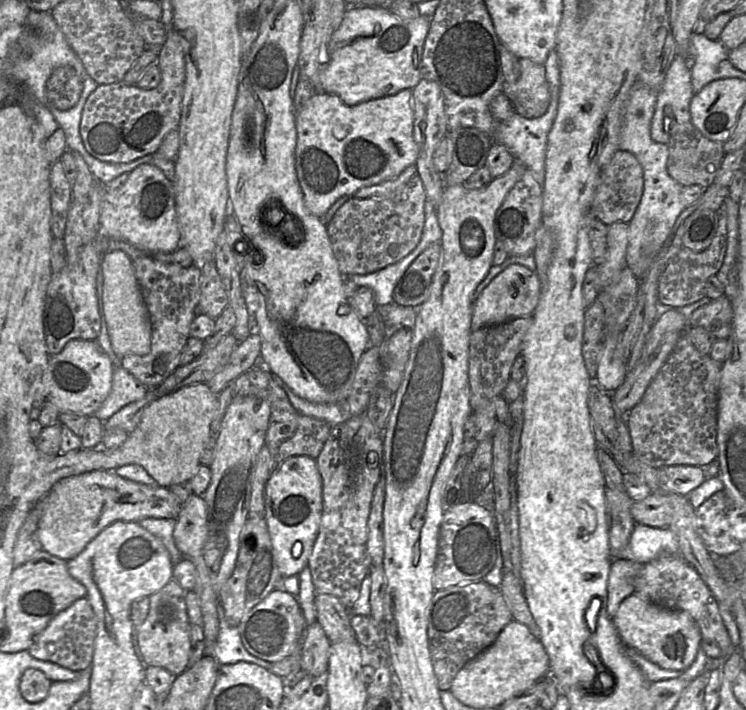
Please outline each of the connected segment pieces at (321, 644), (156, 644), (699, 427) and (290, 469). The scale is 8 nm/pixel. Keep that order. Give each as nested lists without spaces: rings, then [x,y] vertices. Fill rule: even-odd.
[[[321,624],[308,625],[302,639],[301,669],[306,675],[319,676],[328,671],[331,641]]]
[[[171,579],[163,588],[149,596],[147,618],[135,628],[144,664],[162,667],[174,676],[181,675],[189,666],[191,638],[186,592],[174,579]]]
[[[688,329],[651,381],[640,401],[627,414],[633,455],[654,468],[671,465],[706,467],[717,461],[717,416],[722,364],[700,353],[692,344]]]
[[[292,456],[278,465],[268,478],[264,489],[265,518],[270,534],[274,557],[282,578],[298,575],[306,566],[313,550],[318,535],[322,511],[322,477],[318,470],[317,462],[309,456]],[[296,542],[300,542],[302,553],[294,557],[292,548]]]

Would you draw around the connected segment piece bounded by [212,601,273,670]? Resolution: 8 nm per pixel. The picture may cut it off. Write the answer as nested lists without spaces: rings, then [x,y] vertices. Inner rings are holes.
[[[217,601],[217,611],[220,629],[212,654],[217,662],[220,665],[248,662],[271,670],[273,665],[271,662],[262,660],[247,651],[242,642],[238,626],[233,626],[229,623],[219,601]]]

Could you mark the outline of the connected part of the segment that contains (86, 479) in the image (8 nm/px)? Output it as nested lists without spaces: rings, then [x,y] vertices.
[[[93,470],[62,478],[35,506],[39,510],[38,538],[42,549],[65,560],[80,554],[104,528],[116,521],[144,518],[176,519],[182,503],[168,488],[140,484],[114,471]]]

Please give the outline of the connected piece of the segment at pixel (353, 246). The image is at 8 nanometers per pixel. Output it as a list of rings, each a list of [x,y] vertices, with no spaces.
[[[416,173],[388,198],[351,196],[327,225],[331,246],[342,275],[368,274],[408,255],[419,243],[424,222],[426,192]]]

